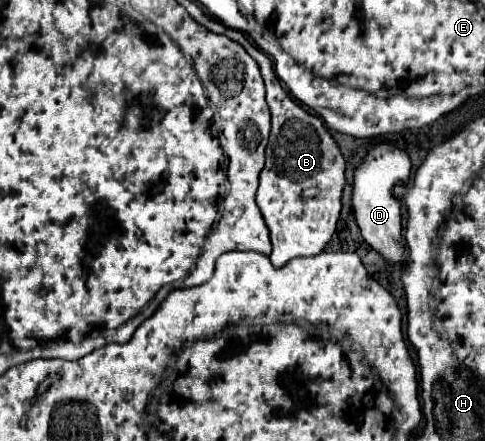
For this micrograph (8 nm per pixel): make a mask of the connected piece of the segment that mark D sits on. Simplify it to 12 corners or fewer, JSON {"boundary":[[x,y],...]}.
{"boundary":[[389,142],[353,174],[353,210],[365,242],[403,262],[401,204],[411,160]]}

